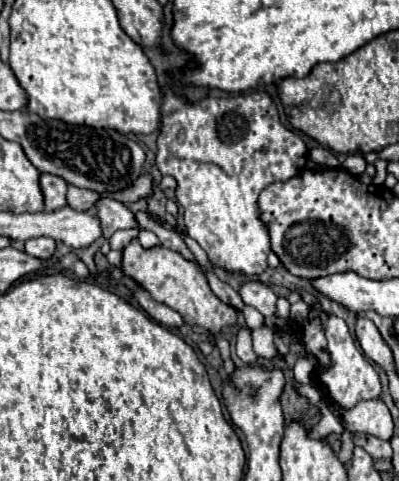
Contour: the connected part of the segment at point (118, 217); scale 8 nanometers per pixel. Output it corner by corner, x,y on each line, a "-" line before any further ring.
101,196
99,202
95,202
95,210
99,216
99,222
103,226
103,244
101,244
101,252
107,254
109,252
109,238
113,236
115,230
123,230
123,228
135,228
135,216
131,210
127,210
121,202
115,202
113,198

